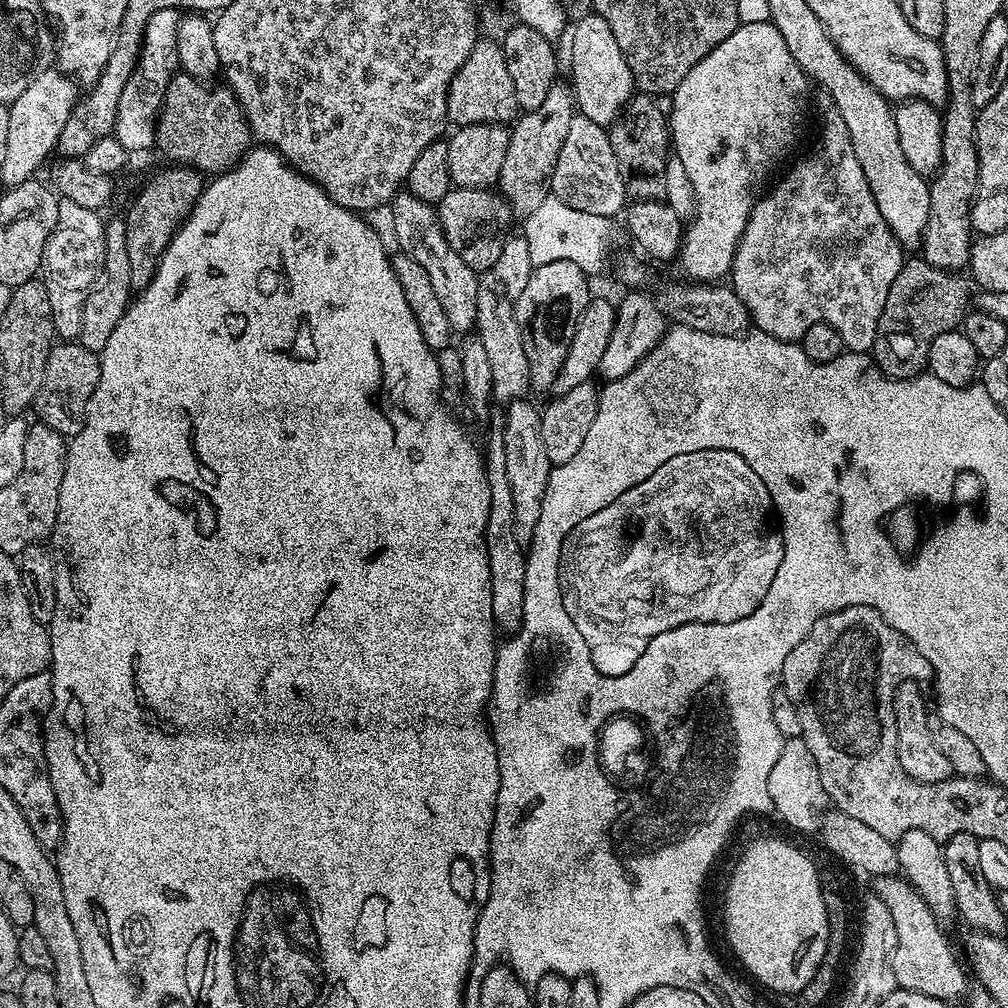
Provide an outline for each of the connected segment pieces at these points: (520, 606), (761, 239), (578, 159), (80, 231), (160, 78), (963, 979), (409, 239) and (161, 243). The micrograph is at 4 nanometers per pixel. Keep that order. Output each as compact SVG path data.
M493 411L490 421L491 427L496 427L488 436L488 452L484 456L484 466L488 473L488 485L490 486L490 514L486 518L484 527L484 541L486 542L486 554L490 558L490 606L496 619L497 629L512 634L517 631L524 617L524 587L526 586L526 559L525 549L514 538L514 498L510 490L510 478L506 478L506 450L504 449L504 412Z
M829 110L824 116L824 125L820 128L820 137L812 148L812 153L805 160L800 160L768 193L761 195L752 205L752 213L748 216L746 226L742 230L742 238L736 247L730 286L742 298L751 323L767 336L785 342L799 342L818 322L826 322L834 326L842 334L842 342L849 352L868 352L876 340L878 318L882 318L882 306L886 306L886 294L890 294L890 286L894 286L894 278L898 278L898 270L906 259L905 249L896 241L886 218L882 218L878 210L878 202L874 202L874 194L870 194L870 182L866 182L866 174L862 174L862 166L858 166L858 154L854 154L854 142L850 142L850 130L846 130L846 122L835 110Z
M577 115L566 130L566 142L558 154L558 162L552 171L551 195L557 196L574 210L586 210L586 214L619 217L626 208L625 184L619 174L618 162L605 125L590 122L590 118Z
M61 199L58 206L58 222L46 242L42 279L50 294L50 314L61 341L72 342L82 330L82 308L88 297L88 289L100 273L104 257L105 221L100 212L86 210L75 202Z
M167 8L158 10L146 22L144 40L140 43L140 55L136 58L136 68L132 77L122 86L122 98L118 98L118 114L114 135L117 142L129 154L144 152L156 142L156 120L160 117L160 107L166 94L166 86L178 74L180 59L178 58L178 22L181 9Z
M903 875L881 876L875 881L874 892L890 910L898 932L898 948L894 957L894 975L897 989L905 988L930 998L955 1002L964 991L967 993L969 973L956 961L952 948L944 938L941 923L930 910L930 906L909 884Z
M401 190L392 197L391 208L392 232L396 235L397 244L395 247L424 267L430 277L430 283L434 285L434 294L437 295L438 302L442 302L442 310L446 313L446 319L450 321L453 333L471 333L478 318L478 273L470 270L470 266L462 262L458 250L450 246L433 205L418 198L413 192Z
M173 163L172 168L160 168L140 188L132 200L128 216L123 217L126 228L126 245L130 261L130 282L133 289L146 287L156 273L158 262L172 240L172 236L184 225L193 206L204 193L205 177L186 164Z

